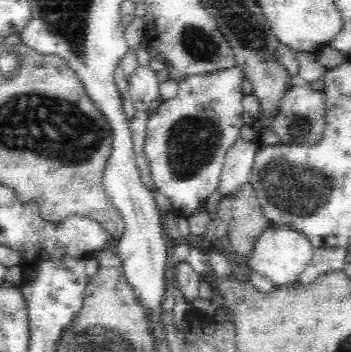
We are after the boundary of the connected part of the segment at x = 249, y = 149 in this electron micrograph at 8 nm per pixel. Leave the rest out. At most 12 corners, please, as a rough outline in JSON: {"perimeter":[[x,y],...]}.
{"perimeter":[[257,139],[235,140],[218,188],[231,195],[251,180]]}

